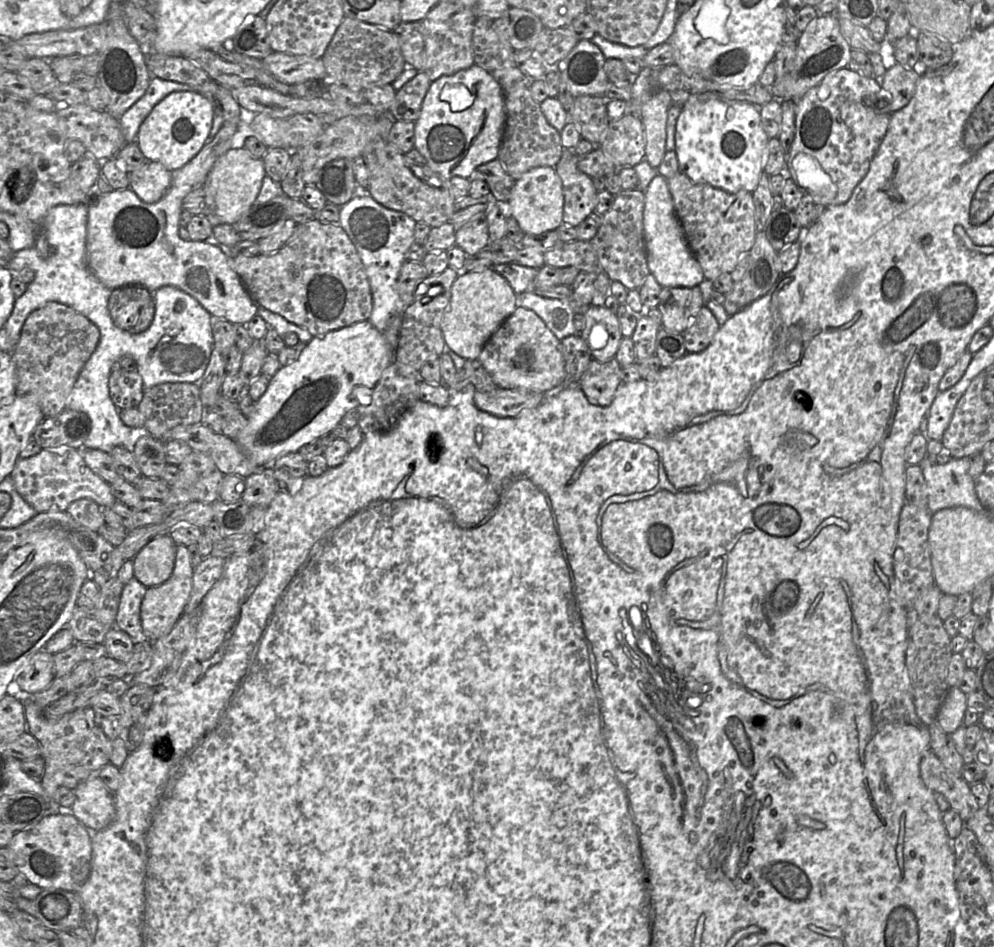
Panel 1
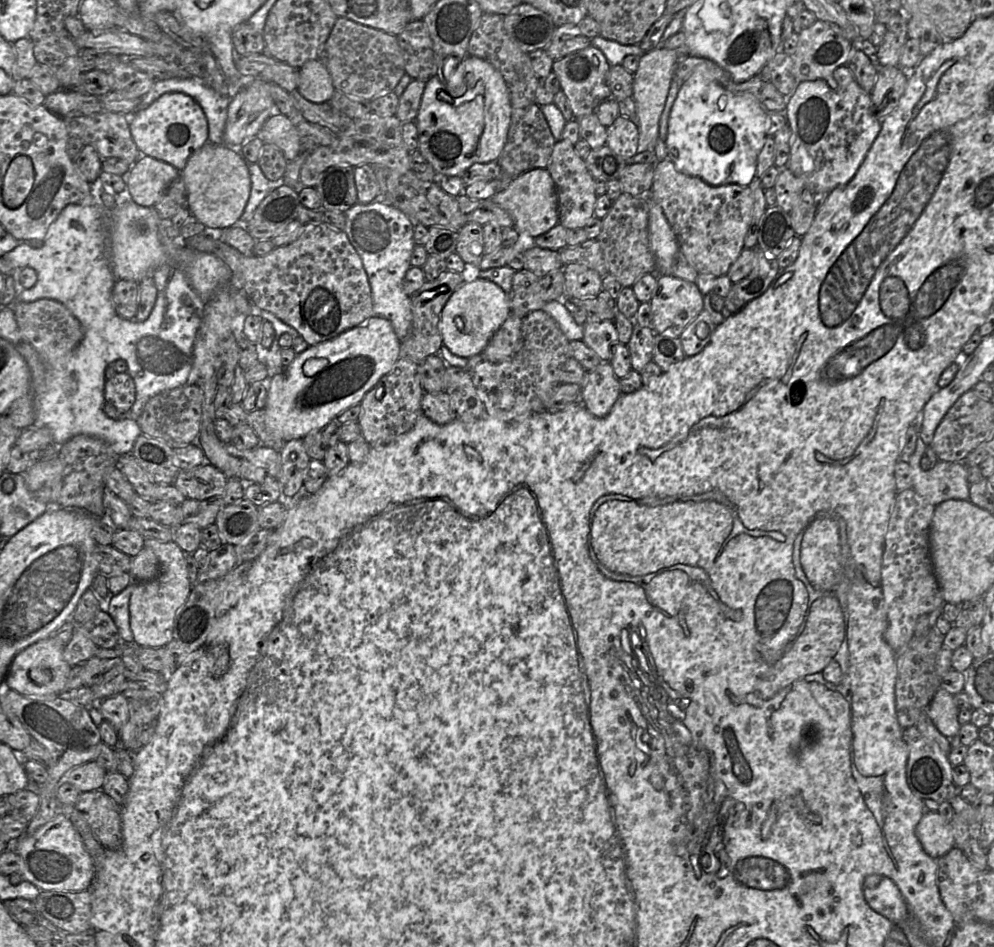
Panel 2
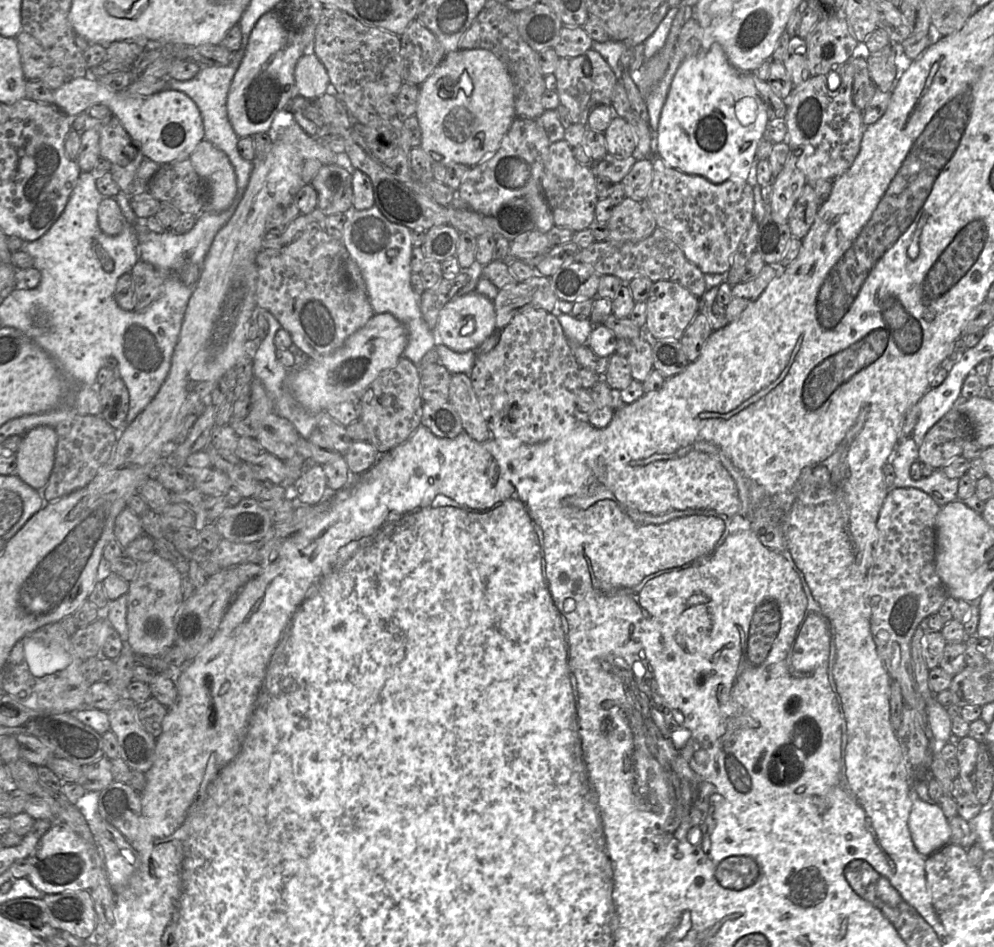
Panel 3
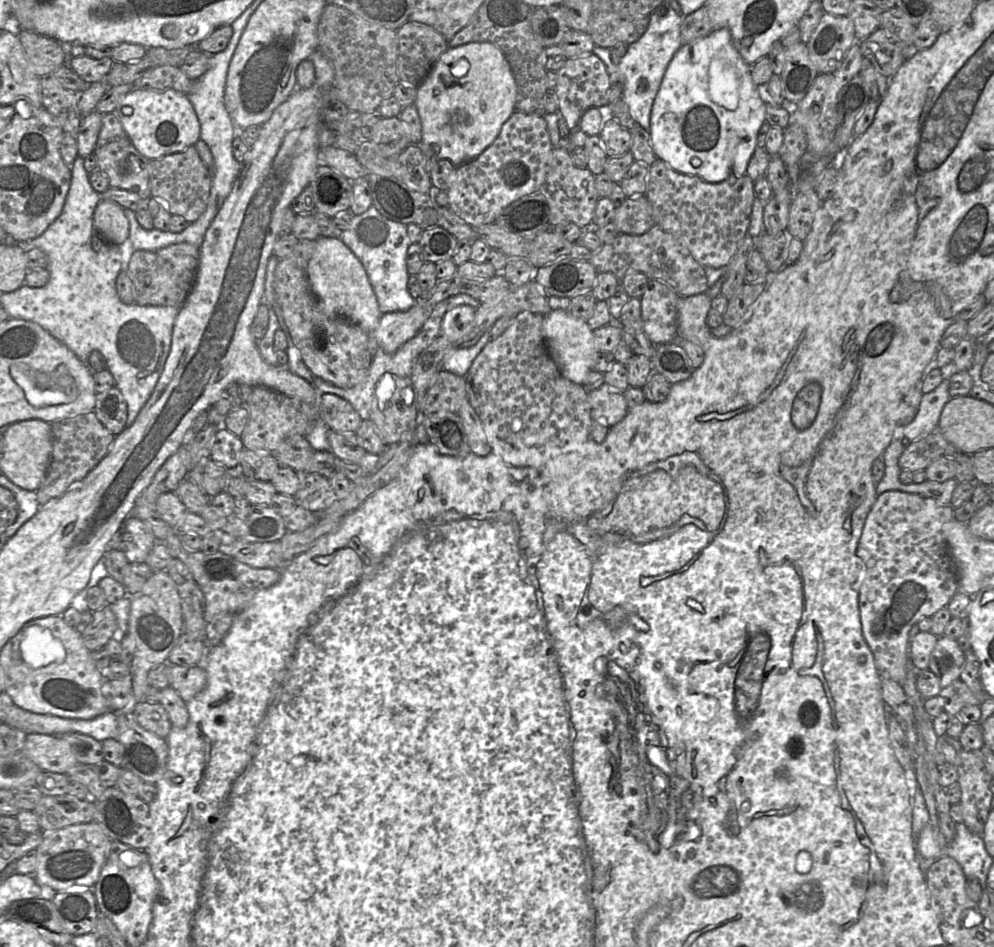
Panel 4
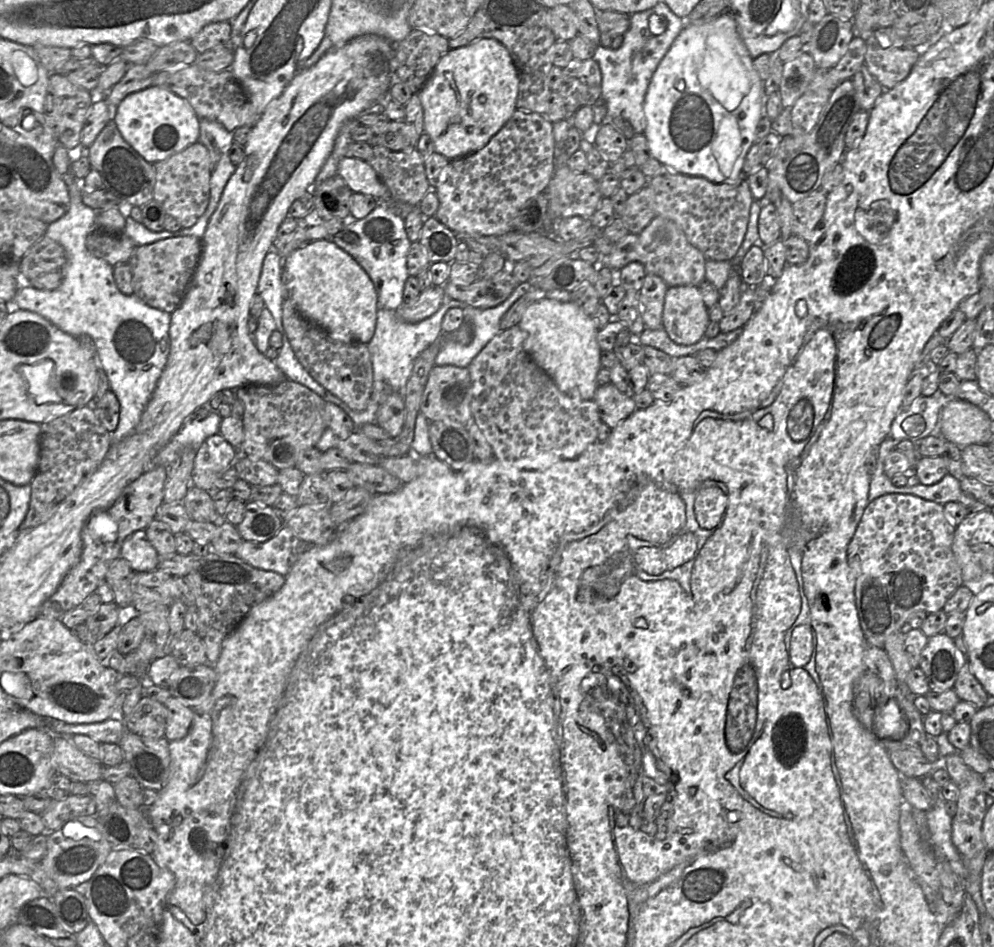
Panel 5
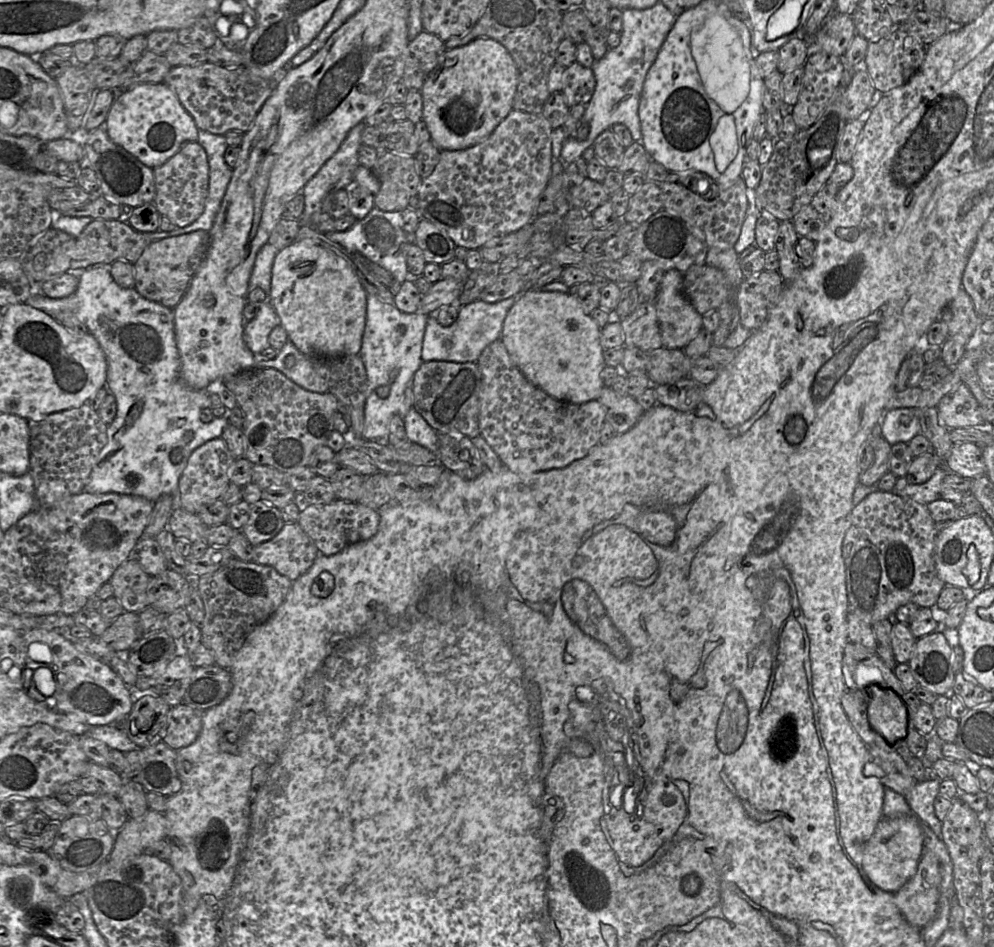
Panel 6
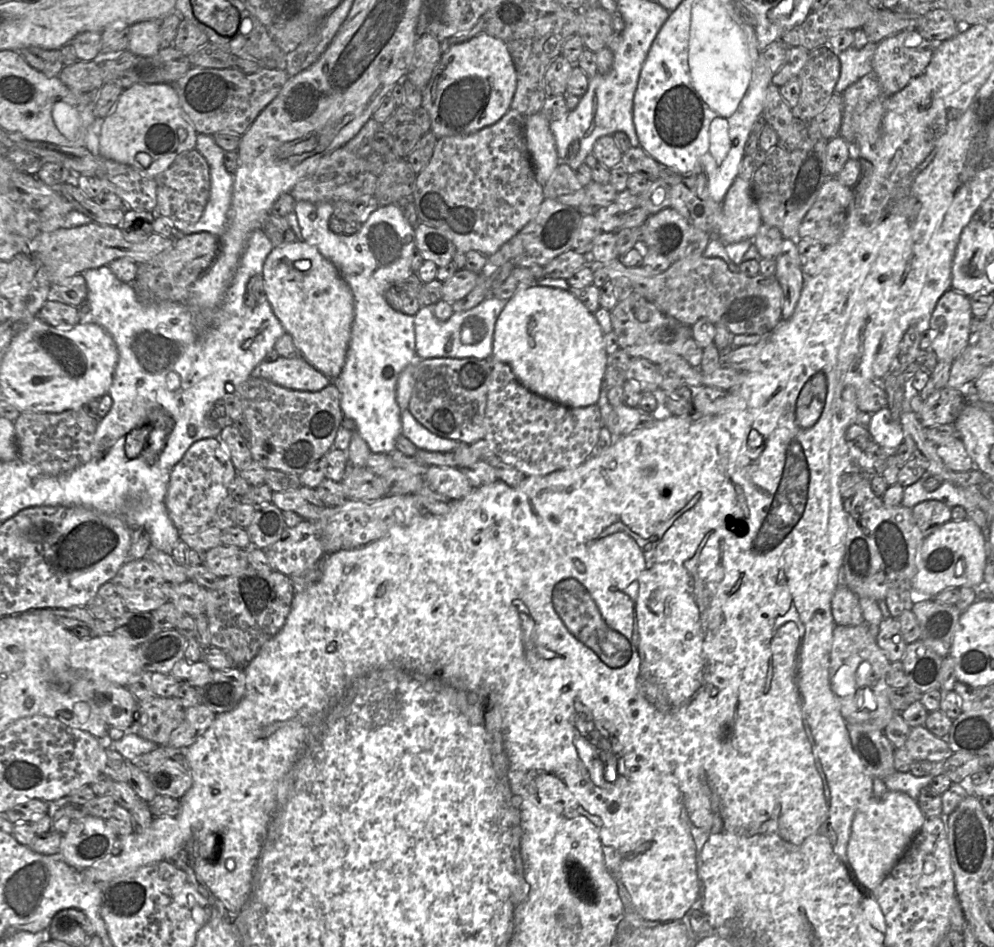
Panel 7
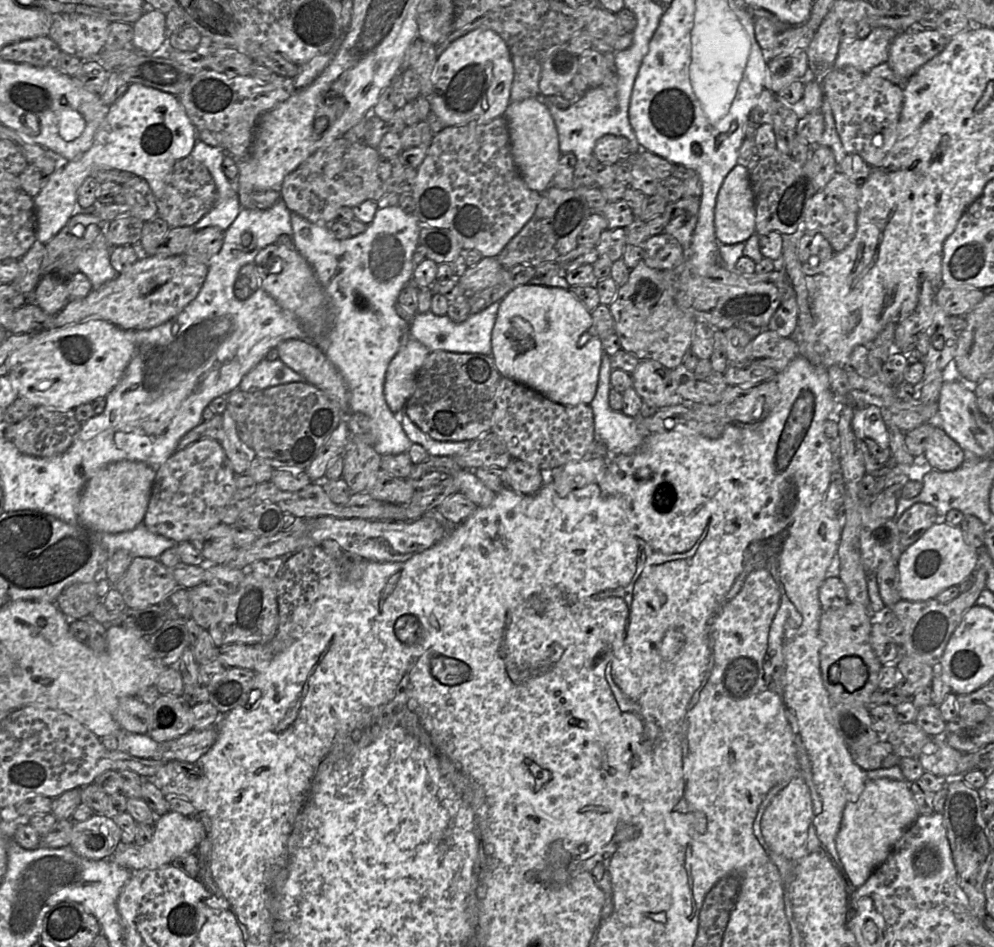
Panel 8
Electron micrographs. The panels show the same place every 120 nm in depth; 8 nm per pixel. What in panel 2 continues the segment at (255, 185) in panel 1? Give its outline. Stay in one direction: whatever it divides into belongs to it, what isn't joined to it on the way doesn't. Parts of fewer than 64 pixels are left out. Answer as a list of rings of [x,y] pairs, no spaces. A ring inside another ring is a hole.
[[[207,142],[196,150],[180,171],[187,191],[187,207],[207,228],[226,229],[243,214],[251,191],[248,162],[224,144]]]

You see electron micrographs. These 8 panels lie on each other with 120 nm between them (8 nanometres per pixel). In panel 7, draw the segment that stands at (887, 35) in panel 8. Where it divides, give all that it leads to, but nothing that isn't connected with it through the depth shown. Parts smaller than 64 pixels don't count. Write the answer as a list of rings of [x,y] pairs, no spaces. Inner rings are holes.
[[[868,42],[862,49],[853,46],[839,53],[840,76],[835,93],[841,94],[847,87],[873,71],[872,60],[878,43]]]

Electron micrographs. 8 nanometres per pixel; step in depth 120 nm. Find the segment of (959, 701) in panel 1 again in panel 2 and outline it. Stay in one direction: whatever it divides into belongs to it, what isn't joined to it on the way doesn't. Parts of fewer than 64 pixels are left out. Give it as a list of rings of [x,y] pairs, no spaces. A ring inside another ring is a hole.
[[[939,688],[929,705],[929,715],[939,732],[949,739],[953,739],[960,729],[958,713],[954,695]]]

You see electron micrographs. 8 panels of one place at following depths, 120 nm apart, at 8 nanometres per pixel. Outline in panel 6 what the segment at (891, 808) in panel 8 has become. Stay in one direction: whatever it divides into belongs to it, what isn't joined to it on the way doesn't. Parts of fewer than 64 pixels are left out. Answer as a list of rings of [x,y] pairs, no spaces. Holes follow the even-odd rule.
[[[915,815],[883,817],[864,846],[863,871],[875,887],[884,892],[896,893],[915,875],[922,852],[923,830],[920,820]]]

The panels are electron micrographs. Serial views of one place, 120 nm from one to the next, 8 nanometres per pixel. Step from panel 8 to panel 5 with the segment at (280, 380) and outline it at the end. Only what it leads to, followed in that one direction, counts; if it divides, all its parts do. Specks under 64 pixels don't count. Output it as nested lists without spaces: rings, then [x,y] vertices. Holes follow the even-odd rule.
[[[285,330],[282,332],[282,338],[283,345],[279,349],[279,354],[274,361],[276,366],[284,373],[287,379],[298,382],[323,398],[327,390],[315,381],[301,365],[294,354]]]

